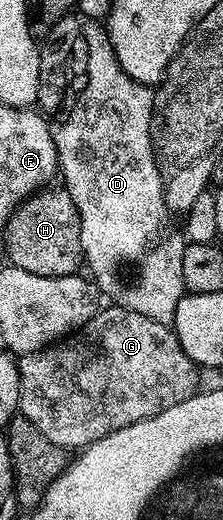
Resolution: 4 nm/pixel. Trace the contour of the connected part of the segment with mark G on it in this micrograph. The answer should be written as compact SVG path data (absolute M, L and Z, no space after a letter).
M118 306L110 307L100 307L95 316L89 318L89 322L85 322L66 338L51 344L48 348L42 348L36 352L24 352L18 357L19 412L25 418L29 418L29 422L33 422L33 426L37 426L40 434L45 438L49 438L49 442L53 442L57 446L68 450L82 450L88 444L97 442L101 438L105 438L125 426L133 426L133 422L148 420L162 412L170 412L173 406L187 403L187 399L196 395L197 389L200 387L199 373L201 369L199 365L191 361L189 354L185 354L181 342L168 325L157 322L153 318L145 318L145 314L137 314L137 310L129 310L128 308Z

